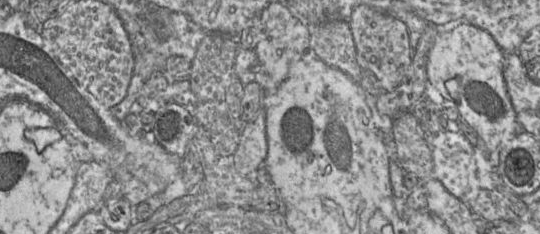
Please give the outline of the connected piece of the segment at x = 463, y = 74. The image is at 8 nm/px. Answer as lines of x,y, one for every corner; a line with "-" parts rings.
462,23
451,31
438,32
427,56
427,74
431,84
441,93
445,100
453,102
457,106
461,120
476,131
478,136
485,142
489,152
495,151
496,149
499,149
500,151
503,143
509,142
509,140
521,131
504,79
505,55
505,52
497,44
490,33
470,23

